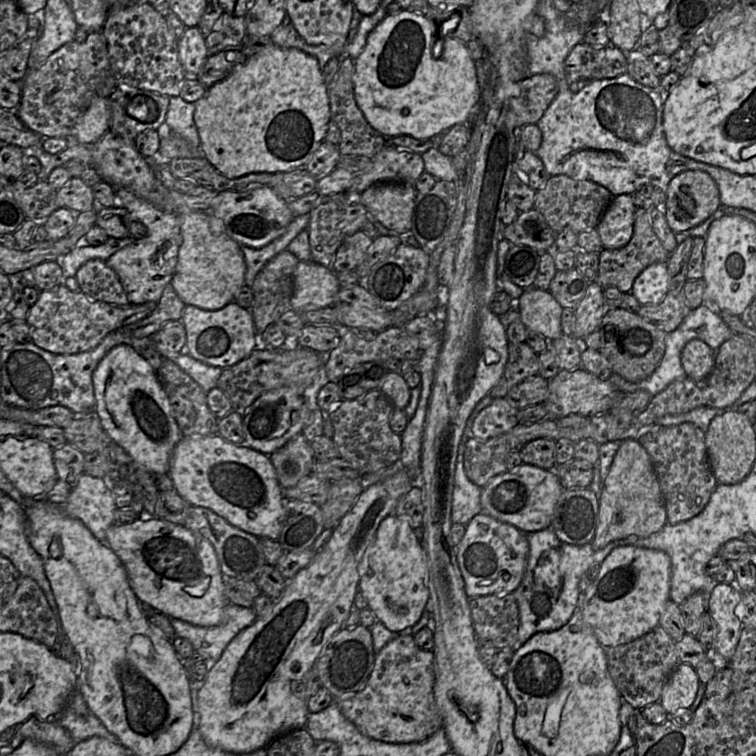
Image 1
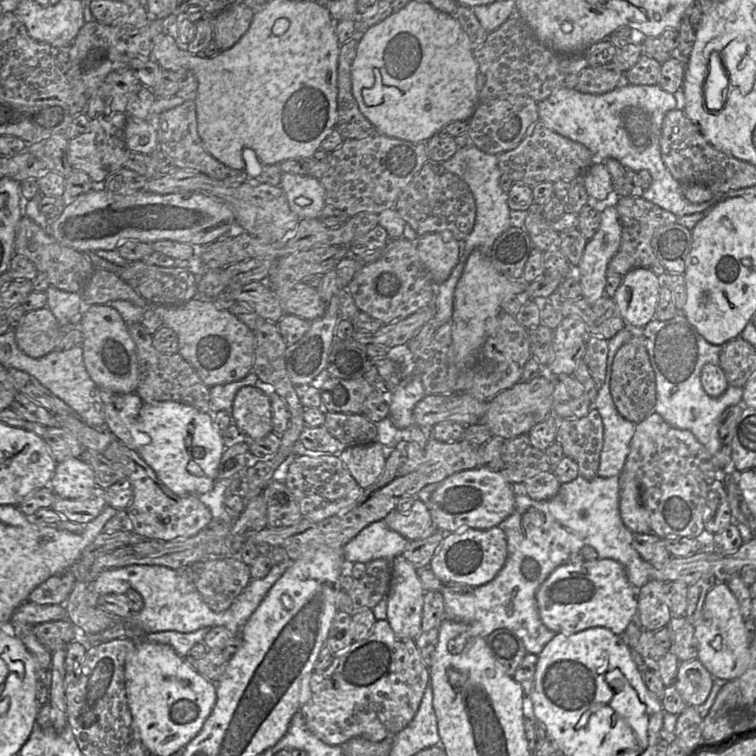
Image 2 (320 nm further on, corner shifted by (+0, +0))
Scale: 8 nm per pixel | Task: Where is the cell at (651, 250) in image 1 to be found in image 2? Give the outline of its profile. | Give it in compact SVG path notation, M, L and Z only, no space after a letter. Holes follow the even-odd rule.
M618 197L615 207L621 224L621 241L618 251L609 262L607 276L624 276L635 268L647 268L660 275L666 272L652 248L652 237L658 227L677 222L677 216L660 206L640 197Z

